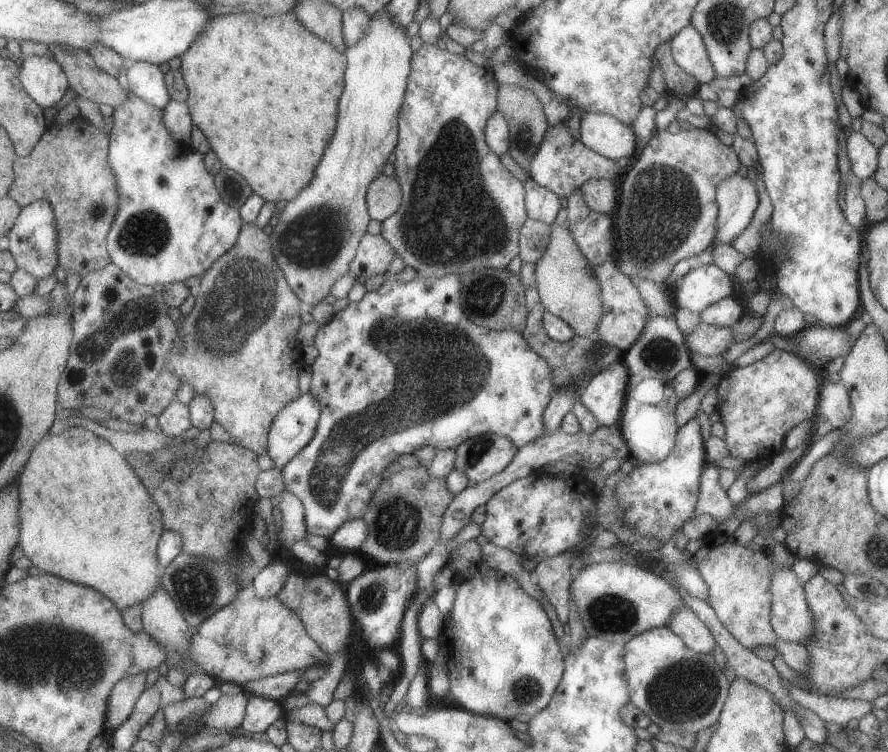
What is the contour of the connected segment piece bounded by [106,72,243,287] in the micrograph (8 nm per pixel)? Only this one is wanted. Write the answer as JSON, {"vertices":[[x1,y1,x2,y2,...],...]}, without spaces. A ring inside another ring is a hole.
{"vertices":[[123,72,117,76,116,79,125,89,125,92,127,92,127,98,125,98,125,102,121,102,121,106,117,106,113,109,113,124,108,132,109,146,107,164,109,164,109,170,113,172,115,190,117,190,117,210,113,216,113,220,111,220,111,226,106,236,106,248,109,260,117,266,123,274,126,274,131,280,134,280,140,285,149,285,152,287,155,284,164,285,173,281,184,282,191,276,200,277,221,254,227,252,227,250,235,244,235,240,237,240,237,236,239,236,239,231,243,223,240,212,238,209,227,206,227,204,221,200,221,196,219,196,219,192,217,192,215,188,214,176,211,176,211,174,205,170,203,164,204,154,197,152,197,150,193,150,187,143,175,142,175,140,169,136,169,132,165,130,165,126,163,126,163,122,161,122,162,110,157,110,157,108,153,108,153,106,147,104,147,102,143,102,141,98,133,96,133,94,129,92,126,75]]}

